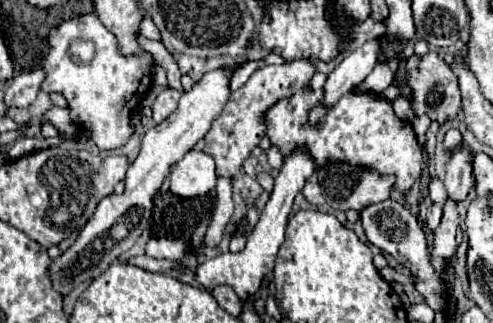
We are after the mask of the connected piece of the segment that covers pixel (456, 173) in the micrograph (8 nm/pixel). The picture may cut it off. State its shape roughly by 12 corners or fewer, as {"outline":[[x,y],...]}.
{"outline":[[453,152],[445,188],[453,200],[465,200],[473,186],[473,152]]}

